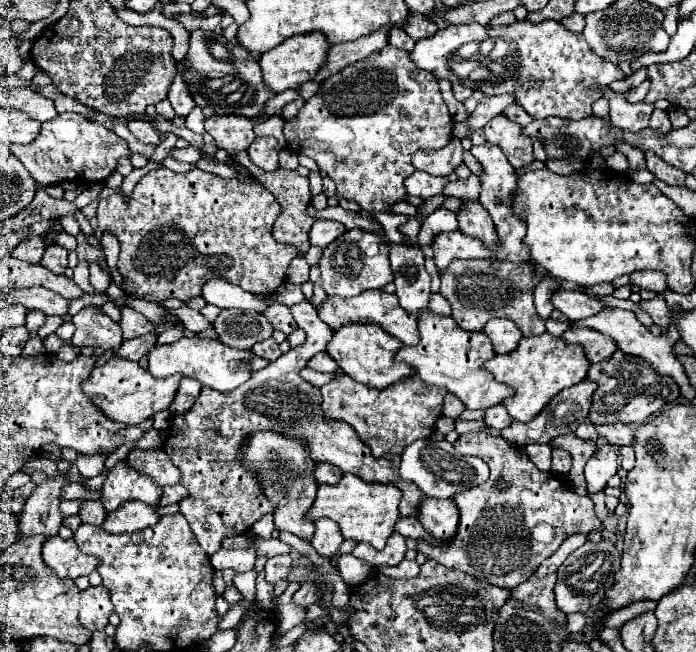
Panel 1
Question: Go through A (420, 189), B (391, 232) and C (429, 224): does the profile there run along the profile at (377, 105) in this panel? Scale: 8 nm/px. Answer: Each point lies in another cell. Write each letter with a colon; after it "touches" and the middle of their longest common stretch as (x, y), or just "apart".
A: touches (404, 183)
B: touches (380, 211)
C: apart

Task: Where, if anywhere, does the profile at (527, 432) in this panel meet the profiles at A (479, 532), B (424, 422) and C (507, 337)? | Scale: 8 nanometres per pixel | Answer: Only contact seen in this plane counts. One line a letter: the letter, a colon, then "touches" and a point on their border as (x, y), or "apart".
A: touches (511, 442)
B: apart
C: apart

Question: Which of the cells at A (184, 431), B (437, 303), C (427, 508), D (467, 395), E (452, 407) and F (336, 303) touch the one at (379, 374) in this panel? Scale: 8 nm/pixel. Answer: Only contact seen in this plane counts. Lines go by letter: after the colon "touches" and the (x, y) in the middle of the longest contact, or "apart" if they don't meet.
A: touches (330, 341)
B: apart
C: apart
D: touches (405, 362)
E: apart
F: touches (374, 324)

